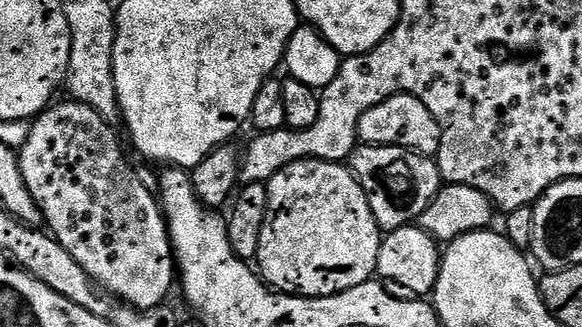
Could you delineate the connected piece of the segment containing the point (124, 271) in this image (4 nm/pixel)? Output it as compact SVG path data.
M64 101L48 106L30 123L29 136L17 150L21 176L37 208L43 213L46 229L59 241L61 248L65 248L65 252L85 268L100 290L137 310L152 310L164 305L171 285L174 282L176 285L177 267L160 199L154 189L151 191L143 183L142 176L123 155L123 146L115 135L118 134L116 127L107 124L85 103Z

